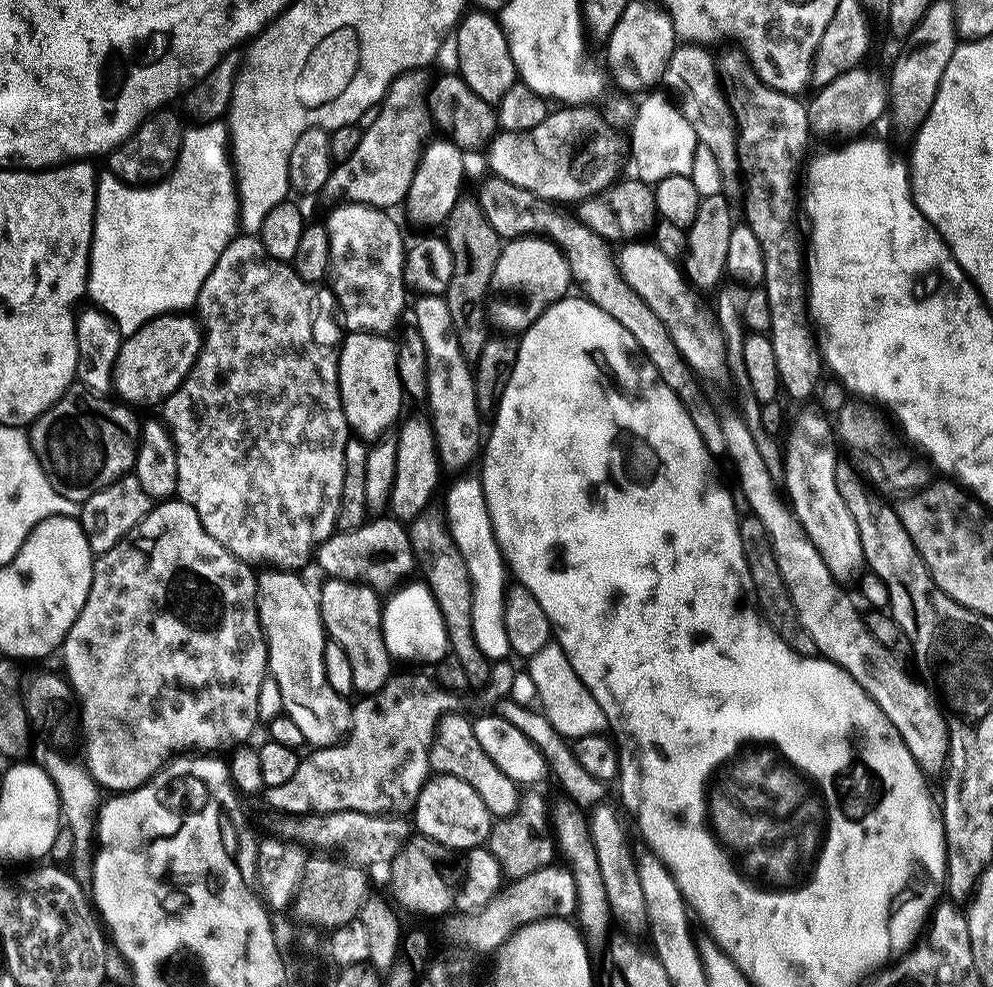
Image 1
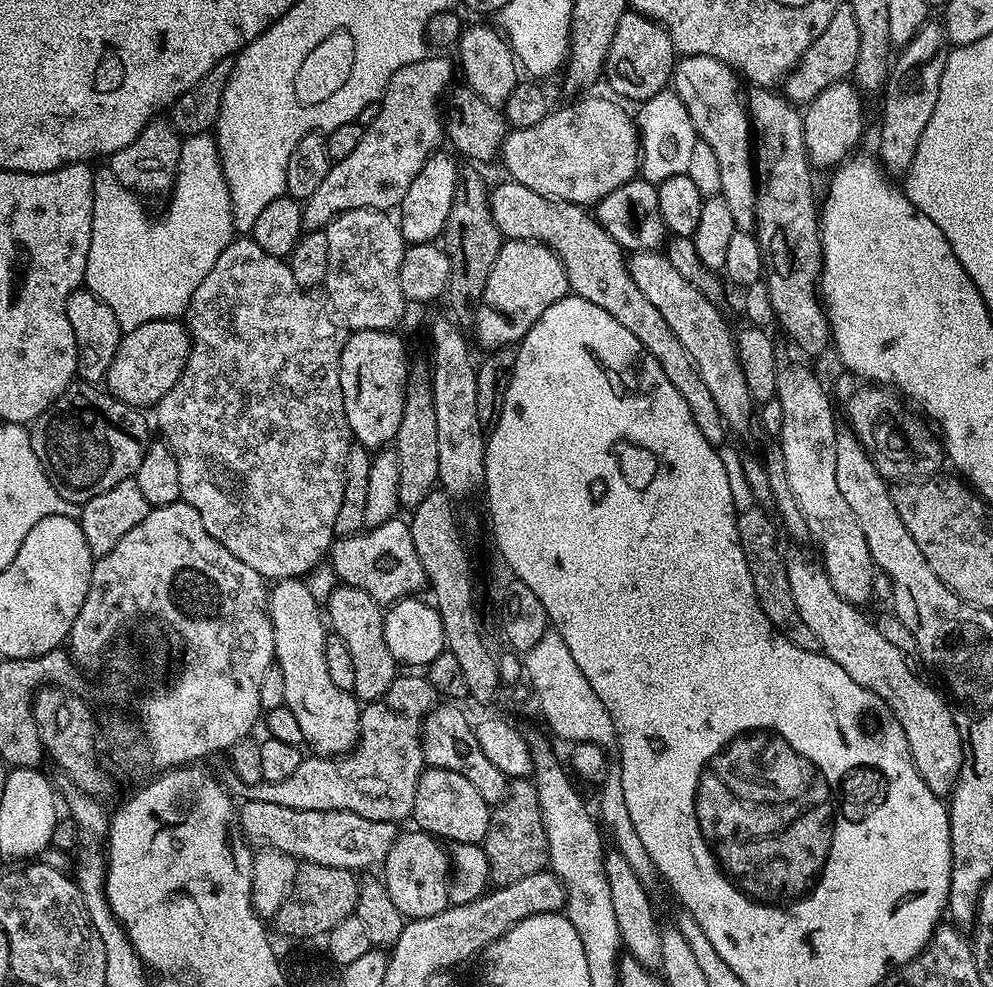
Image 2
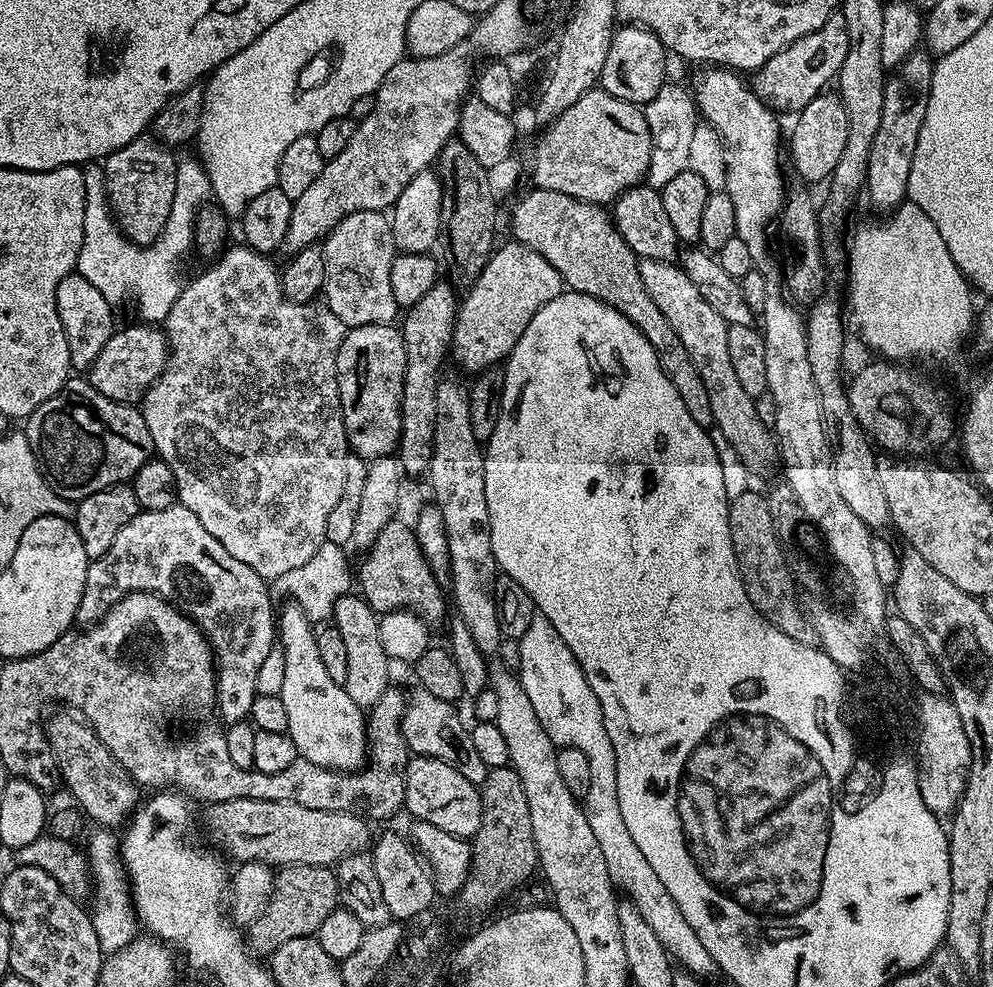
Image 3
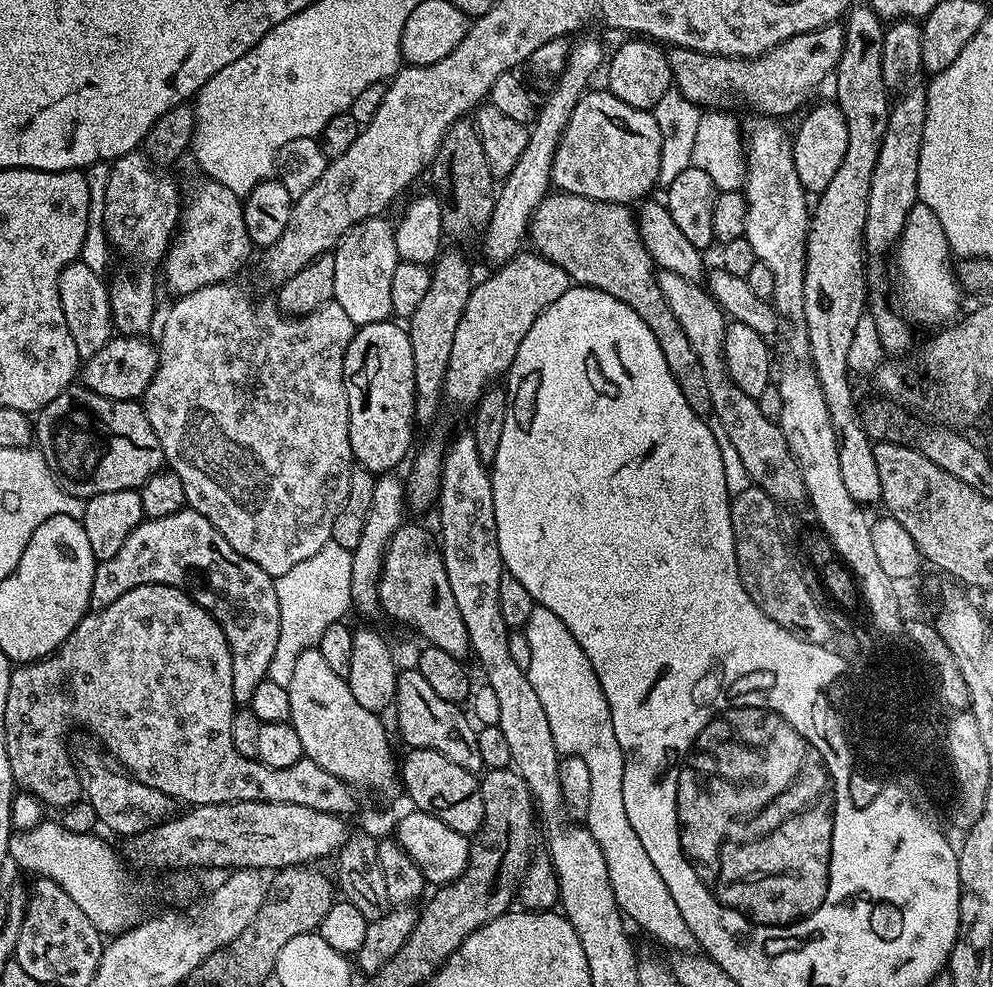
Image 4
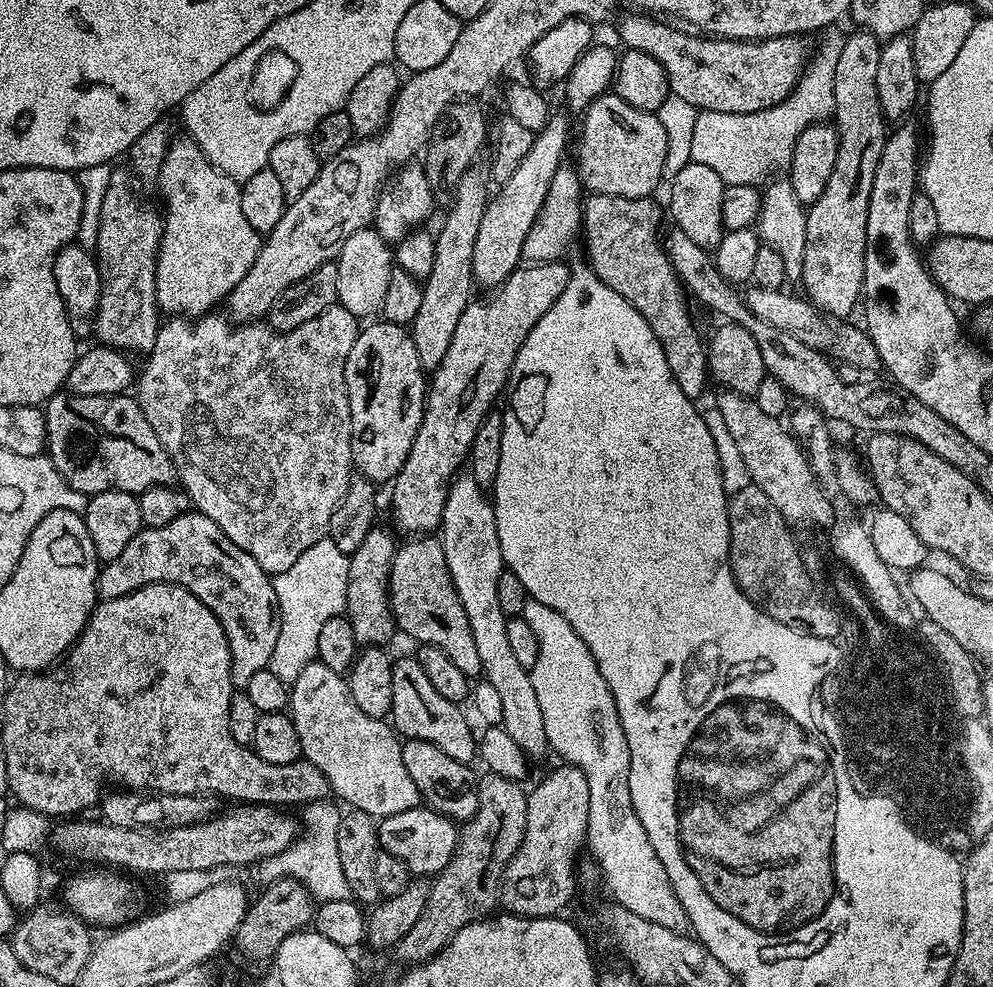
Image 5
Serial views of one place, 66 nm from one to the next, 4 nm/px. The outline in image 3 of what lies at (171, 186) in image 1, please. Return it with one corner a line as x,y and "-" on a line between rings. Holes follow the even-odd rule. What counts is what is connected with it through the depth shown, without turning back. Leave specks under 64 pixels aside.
194,158
194,160
184,160
181,159
178,164
178,171
176,173
176,198
174,200
174,206
172,207
172,214
168,219
168,224
164,228
164,235
160,237
159,240
154,244
150,244
147,246
141,246
129,240
128,237
121,231
119,223
110,215
110,200
106,195
105,189
103,187
100,188
95,182
89,183
88,186
88,209
86,210
86,222
84,223
84,245
82,246
82,250
80,251
80,258
76,263
76,272
79,275
84,276
86,278
86,282
90,282
92,286
95,286
98,291
103,294
103,296
108,299
108,301
114,306
120,306
120,303
123,300
129,300
130,303
136,304
136,308
140,311
139,319
144,322
164,322
167,321
168,315
170,314
170,310
174,306
176,302
178,302
178,298
180,297
180,292
183,291
186,285
186,280
184,276
184,260
183,256
187,254
188,251
191,250
192,244
194,248
194,241
198,236
198,213
201,211
202,205
200,203
203,202
207,196
210,196
210,193
213,191
212,183
208,180
208,171
204,168
203,163
199,159

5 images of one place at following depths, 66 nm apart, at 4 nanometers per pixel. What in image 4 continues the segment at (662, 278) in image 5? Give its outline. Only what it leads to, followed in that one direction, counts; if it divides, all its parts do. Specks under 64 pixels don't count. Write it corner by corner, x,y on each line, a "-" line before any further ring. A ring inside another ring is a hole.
556,190
545,196
534,210
528,236
531,247
566,270
573,285
597,288
618,298
618,302
626,302
626,306
630,306
630,310
634,310
634,314
650,326
654,338
658,338
666,366
670,366
670,374
674,374
678,390
682,390
686,402
690,402
690,410
703,417
711,413
706,374
702,374
702,366
698,366
698,354
694,354
690,338
686,338
682,326
678,326
674,314
662,298
662,290
656,281
657,269
640,237
636,213
629,205
602,202

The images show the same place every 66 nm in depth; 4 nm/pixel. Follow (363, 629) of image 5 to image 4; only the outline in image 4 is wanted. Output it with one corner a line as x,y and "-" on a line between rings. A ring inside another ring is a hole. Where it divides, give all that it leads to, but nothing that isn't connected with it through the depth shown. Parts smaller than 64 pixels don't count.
380,474
376,476
374,498
370,498
370,510
366,514
366,527
362,529
362,539
352,554
350,566
350,594
352,608
364,616
372,616
381,611
378,585
384,569
384,555
388,549
390,538
405,523
404,508
406,509
406,484
396,474

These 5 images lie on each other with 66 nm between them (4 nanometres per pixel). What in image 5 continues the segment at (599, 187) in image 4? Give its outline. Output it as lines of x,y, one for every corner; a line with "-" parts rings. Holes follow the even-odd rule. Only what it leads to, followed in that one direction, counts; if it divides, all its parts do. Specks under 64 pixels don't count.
605,94
589,104
582,113
580,137
575,137
574,167
589,193
622,198
651,197
665,179
666,129
655,112
638,110
620,96

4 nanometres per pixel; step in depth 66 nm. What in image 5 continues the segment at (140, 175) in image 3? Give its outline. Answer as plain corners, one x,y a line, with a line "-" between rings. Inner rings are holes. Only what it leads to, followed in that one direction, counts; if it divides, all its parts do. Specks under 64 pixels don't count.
127,171
116,172
107,177
102,198
102,210
98,218
98,238
94,255
100,275
100,297
96,307
94,336
101,345
118,348
125,354
141,352
147,354
154,350
156,335
162,323
161,313
156,307
156,255
160,249
160,239
164,229
164,218
159,207
147,204
136,197
132,189
134,180

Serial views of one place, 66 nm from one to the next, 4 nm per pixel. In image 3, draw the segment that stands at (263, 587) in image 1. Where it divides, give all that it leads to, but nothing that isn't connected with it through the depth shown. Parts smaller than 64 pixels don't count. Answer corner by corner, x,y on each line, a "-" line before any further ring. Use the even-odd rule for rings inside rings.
292,602
289,605
289,608
284,613
281,611
278,616
278,640
281,645
284,643
282,659
286,666
286,678
282,681
279,696
282,698
282,706
286,706
286,714
290,718
288,732
292,741
298,746
303,759
323,768
335,768
337,772
355,772
364,767
370,755
370,728
366,723
365,709
359,708
354,702
354,698
350,698
350,694
346,694
343,684
334,682
334,678
330,678
326,665
323,664
318,652
313,621
308,619
299,604

